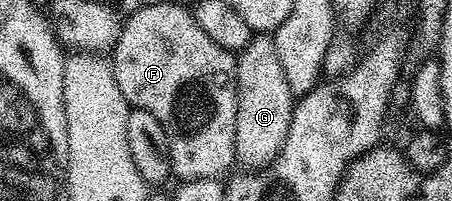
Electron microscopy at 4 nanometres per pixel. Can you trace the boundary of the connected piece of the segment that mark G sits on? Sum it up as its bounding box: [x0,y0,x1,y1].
[234,33,295,169]

